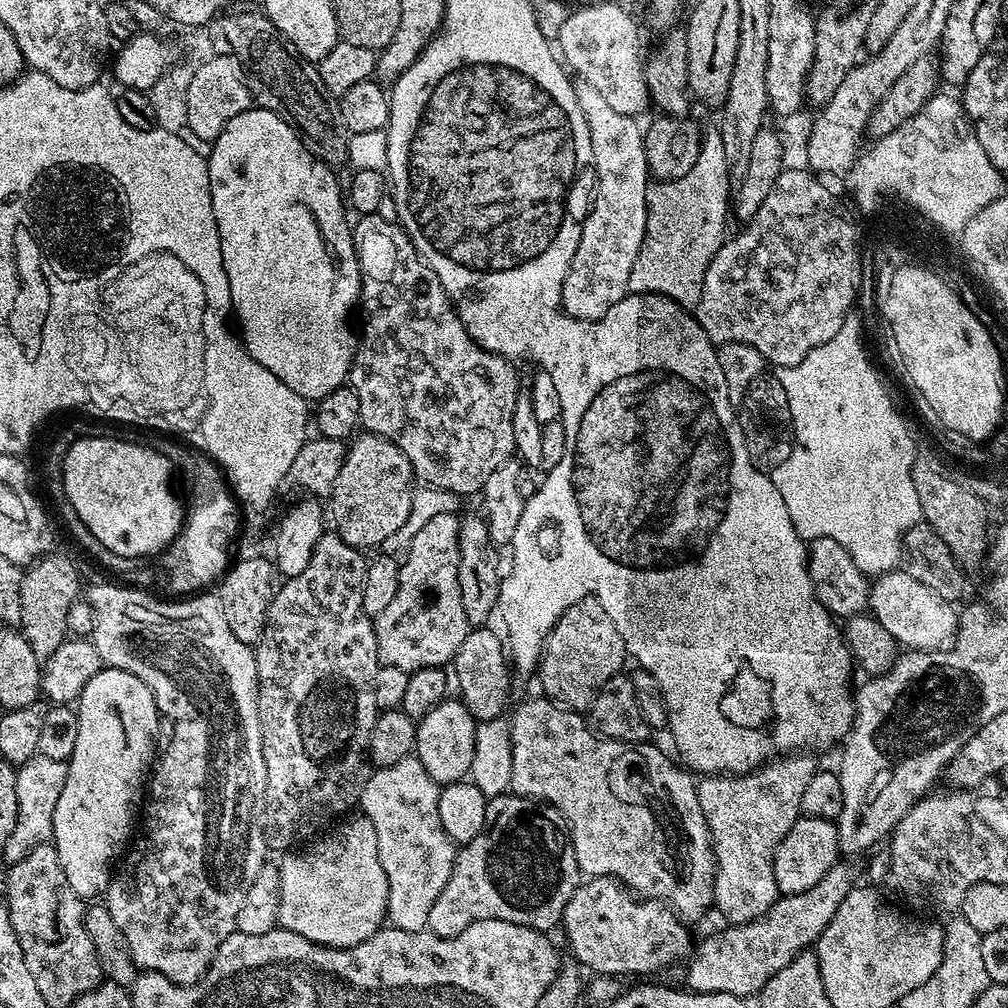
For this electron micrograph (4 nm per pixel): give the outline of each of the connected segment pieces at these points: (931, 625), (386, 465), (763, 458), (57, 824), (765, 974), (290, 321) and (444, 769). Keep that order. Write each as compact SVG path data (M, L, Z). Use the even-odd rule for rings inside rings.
M903 570L887 572L873 579L868 590L868 608L882 626L893 636L897 645L908 650L935 650L943 648L955 637L960 627L957 605L944 600L930 586L922 586L918 578L910 578Z
M361 431L345 451L342 470L338 470L338 478L330 493L331 523L332 520L336 523L336 532L345 540L348 548L379 549L386 542L386 538L390 538L390 534L394 534L394 530L398 530L398 526L402 526L402 522L406 522L406 514L410 514L413 491L412 464L406 458L406 454L402 454L402 450L398 450L398 446L394 446L394 442L373 432Z
M765 374L750 382L744 401L738 406L738 415L750 462L758 471L770 474L790 458L794 443L792 411L786 390L782 390L782 382L778 382L776 375Z
M107 666L101 667L100 672L94 674L90 682L86 682L75 710L78 738L74 741L74 754L66 761L66 786L62 786L58 806L54 806L51 843L56 845L62 870L66 870L66 878L72 889L81 898L100 898L108 891L108 883L114 875L114 865L133 839L138 824L138 809L146 792L145 777L149 775L157 755L156 735L160 732L162 717L160 709L156 707L154 694L138 677L126 674L126 670Z
M838 862L825 877L815 886L810 886L802 894L781 896L776 900L772 909L764 916L751 920L746 924L724 926L721 932L708 936L704 941L695 945L688 969L684 972L684 980L689 992L717 992L730 994L741 998L755 997L785 966L790 966L794 957L802 951L811 949L816 939L826 930L830 918L842 906L842 898L857 887L862 872L852 864Z
M251 107L237 117L230 119L221 134L211 145L212 156L207 157L208 177L210 178L210 202L214 210L214 222L218 222L218 238L222 242L222 262L226 278L230 278L230 294L232 295L232 310L235 319L240 319L239 335L248 353L274 378L286 382L294 394L298 394L303 400L318 402L326 398L334 390L345 387L349 379L352 362L356 359L358 347L357 337L352 337L352 332L347 328L348 311L357 307L360 300L360 263L356 257L356 244L352 241L352 228L350 220L344 217L346 212L346 196L342 191L341 181L335 176L329 165L323 164L312 155L306 145L300 141L300 133L295 132L287 122L278 114L274 114L265 108Z
M445 698L441 704L434 706L434 710L430 710L430 714L426 714L418 721L414 755L422 762L422 766L426 766L426 774L430 774L430 778L434 778L436 784L441 786L456 784L469 775L470 762L474 762L474 734L477 723L470 714L470 710L466 710L464 703L456 698Z

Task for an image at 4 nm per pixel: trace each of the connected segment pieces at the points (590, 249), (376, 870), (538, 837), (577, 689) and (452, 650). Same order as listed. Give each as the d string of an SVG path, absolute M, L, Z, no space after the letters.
M577 79L575 86L582 118L590 126L596 191L578 238L578 250L574 250L566 282L562 282L560 307L573 320L600 322L623 296L629 295L630 270L634 270L646 234L650 173L644 153L644 128L636 125L637 117L618 114L590 82Z
M363 814L347 820L340 822L345 824L337 823L315 842L309 843L305 852L293 851L278 864L279 927L302 934L302 938L328 948L349 948L368 940L380 931L388 911L386 870L382 870L378 858L378 834L374 834L374 822Z
M505 794L491 797L486 806L486 822L478 838L463 845L456 853L450 878L428 915L427 931L433 932L435 936L450 938L462 934L462 930L466 930L466 926L470 926L473 920L505 920L530 926L545 934L551 933L551 928L563 921L566 902L570 902L582 883L579 875L568 876L568 871L573 871L574 864L566 855L570 836L561 827L561 820L557 808L529 800L527 796Z
M594 596L582 598L561 611L558 622L544 639L538 665L543 695L562 708L587 713L594 698L598 698L598 690L602 690L610 678L621 675L623 668L620 667L624 660L626 653L622 634L618 634L614 618L606 614L602 602L598 602Z
M456 512L430 518L414 534L400 566L398 594L374 617L381 664L398 666L411 674L455 661L458 646L466 642L470 630L466 610L462 610L462 590L458 590L459 561L460 516Z

